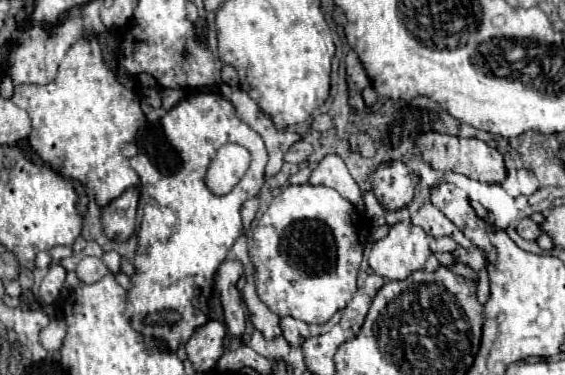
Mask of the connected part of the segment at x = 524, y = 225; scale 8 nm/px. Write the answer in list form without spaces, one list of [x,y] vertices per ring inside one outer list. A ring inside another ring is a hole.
[[[523,218],[519,224],[517,224],[517,234],[521,236],[521,238],[525,238],[525,240],[537,240],[537,236],[541,234],[541,230],[539,230],[539,224],[535,224],[533,220],[529,220],[529,218]]]

